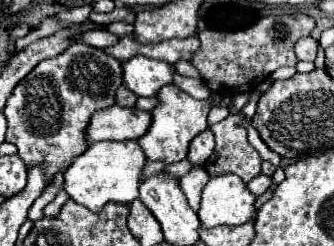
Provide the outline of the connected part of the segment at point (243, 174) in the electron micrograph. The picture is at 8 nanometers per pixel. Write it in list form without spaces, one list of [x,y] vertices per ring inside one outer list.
[[[230,114],[228,118],[210,128],[216,136],[216,148],[210,160],[206,160],[204,164],[208,174],[232,172],[244,182],[250,182],[260,174],[262,158],[248,142],[248,130],[244,124],[244,116]]]

